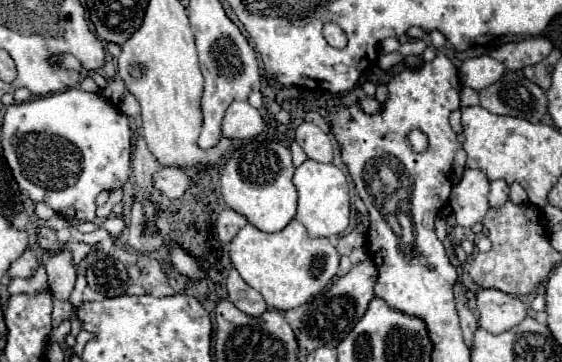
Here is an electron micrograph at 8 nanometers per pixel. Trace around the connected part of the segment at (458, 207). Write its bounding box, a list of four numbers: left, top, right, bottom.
[450,170,490,228]

